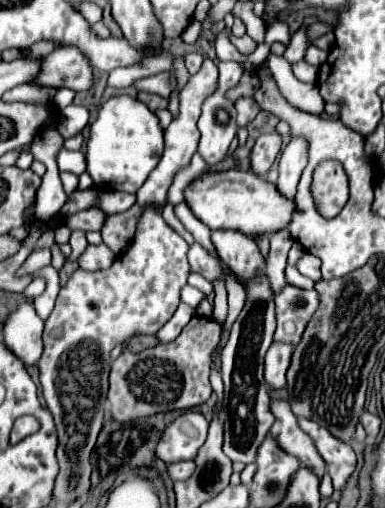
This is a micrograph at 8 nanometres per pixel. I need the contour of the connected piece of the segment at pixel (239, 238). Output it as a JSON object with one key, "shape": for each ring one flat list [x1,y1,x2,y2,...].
{"shape":[[214,230,212,242,222,262,234,270,240,280,248,280,254,270,266,264,256,242,238,230]]}

